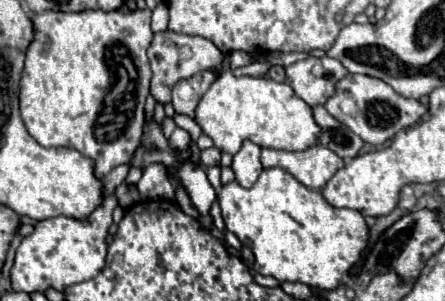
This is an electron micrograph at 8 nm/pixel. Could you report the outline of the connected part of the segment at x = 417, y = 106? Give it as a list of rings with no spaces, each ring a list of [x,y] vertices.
[[[364,74],[344,76],[344,80],[336,84],[336,92],[326,100],[324,108],[344,126],[356,132],[356,136],[360,136],[364,142],[374,146],[384,144],[402,128],[416,124],[428,110],[418,100],[408,100],[400,96],[394,88],[388,88],[388,84],[384,84],[382,80],[376,80],[374,76],[364,76]]]

